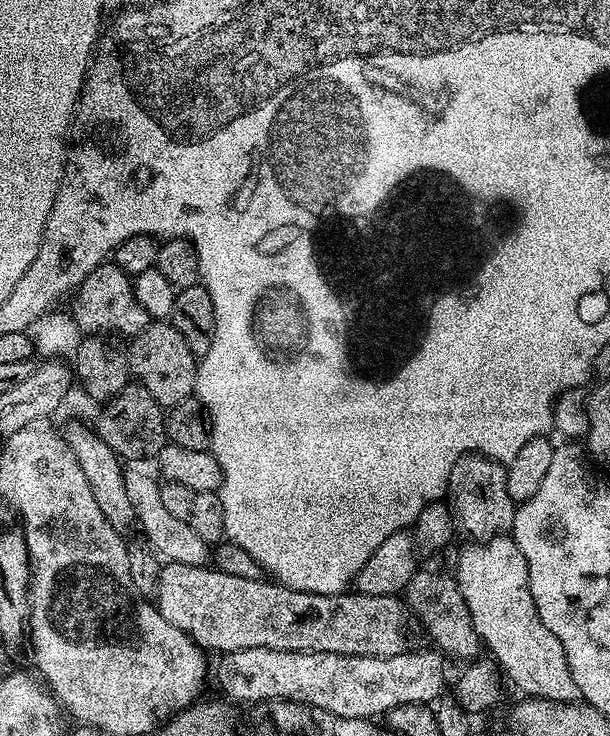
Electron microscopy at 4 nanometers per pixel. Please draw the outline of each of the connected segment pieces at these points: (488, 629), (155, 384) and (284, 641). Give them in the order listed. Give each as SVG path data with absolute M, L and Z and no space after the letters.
M505 534L465 545L456 560L454 575L462 598L466 598L466 606L481 645L492 651L491 659L501 673L507 679L509 676L524 691L525 697L575 701L578 693L566 662L566 650L562 650L562 642L546 630L546 622L538 618L528 585L526 558L515 540Z
M152 322L136 336L131 337L128 349L128 370L131 379L141 384L154 398L154 402L165 410L193 395L196 387L198 358L191 352L186 339L171 323Z
M165 563L160 570L154 603L170 626L178 626L178 630L185 632L195 644L205 650L213 648L216 654L247 648L269 648L287 652L394 658L398 654L417 651L419 644L416 643L420 636L422 640L416 618L400 596L361 596L352 590L340 594L310 594L287 588L271 578L235 577L213 566Z

